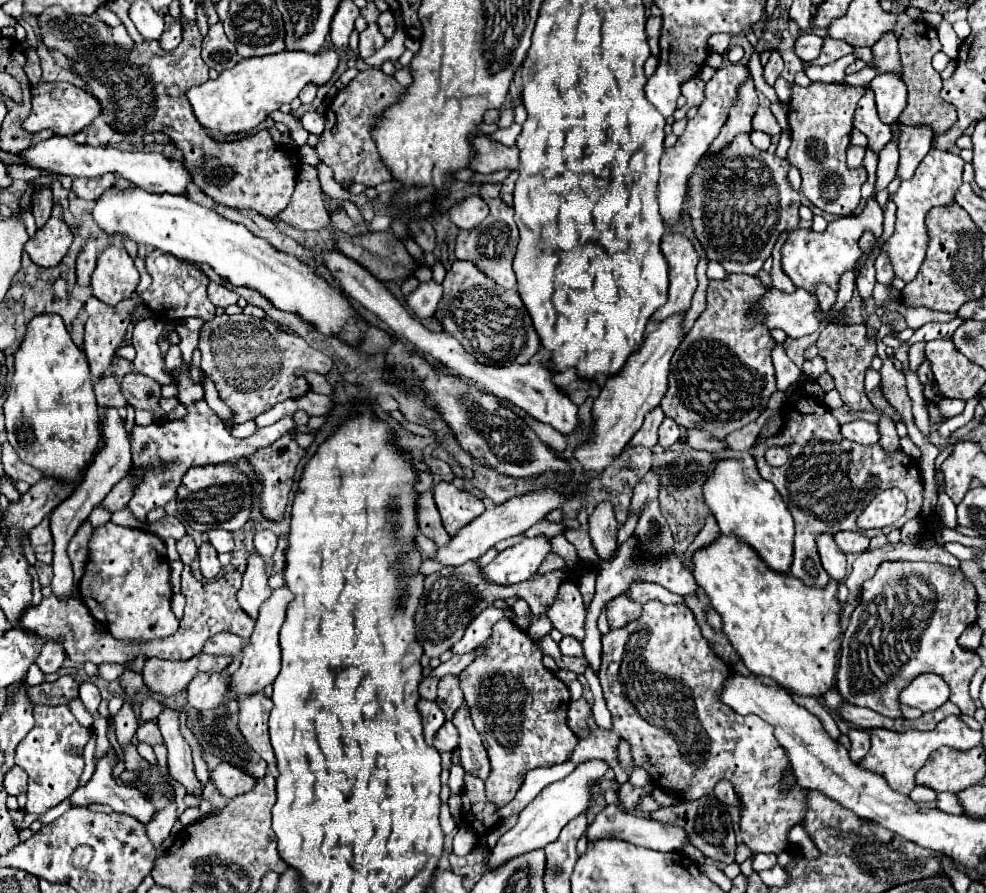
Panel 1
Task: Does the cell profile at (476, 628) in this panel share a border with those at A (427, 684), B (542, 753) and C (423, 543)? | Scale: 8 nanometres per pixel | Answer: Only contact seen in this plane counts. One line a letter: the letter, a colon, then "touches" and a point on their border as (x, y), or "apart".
A: apart
B: touches (491, 629)
C: apart

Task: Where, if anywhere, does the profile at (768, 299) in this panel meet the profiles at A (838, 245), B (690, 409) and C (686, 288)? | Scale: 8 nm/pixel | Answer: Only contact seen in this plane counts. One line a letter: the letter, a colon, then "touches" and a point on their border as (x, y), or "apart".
A: touches (807, 291)
B: touches (757, 319)
C: apart

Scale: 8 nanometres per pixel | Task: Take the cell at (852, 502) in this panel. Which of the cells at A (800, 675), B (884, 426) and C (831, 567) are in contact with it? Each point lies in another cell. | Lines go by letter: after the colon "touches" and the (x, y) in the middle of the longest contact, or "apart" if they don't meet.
A: touches (808, 585)
B: touches (887, 452)
C: touches (818, 553)

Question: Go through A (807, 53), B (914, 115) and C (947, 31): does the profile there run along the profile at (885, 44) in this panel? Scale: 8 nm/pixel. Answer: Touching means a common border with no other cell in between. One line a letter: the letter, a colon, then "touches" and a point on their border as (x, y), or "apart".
A: apart
B: touches (899, 57)
C: apart

